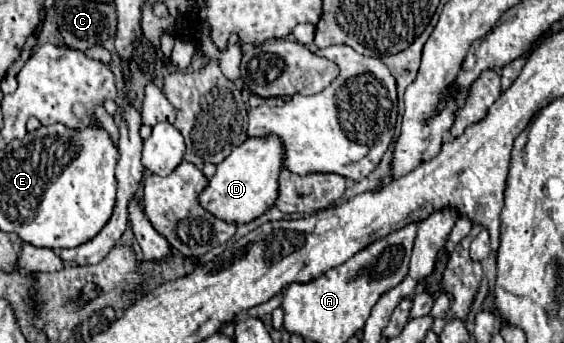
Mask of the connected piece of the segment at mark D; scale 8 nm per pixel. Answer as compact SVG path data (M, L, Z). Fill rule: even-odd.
M268 134L260 138L246 138L238 148L230 152L216 168L216 174L210 178L204 192L198 196L202 208L212 212L214 216L244 224L252 222L260 214L264 214L270 206L274 206L278 198L278 174L284 162L284 144L278 136Z

